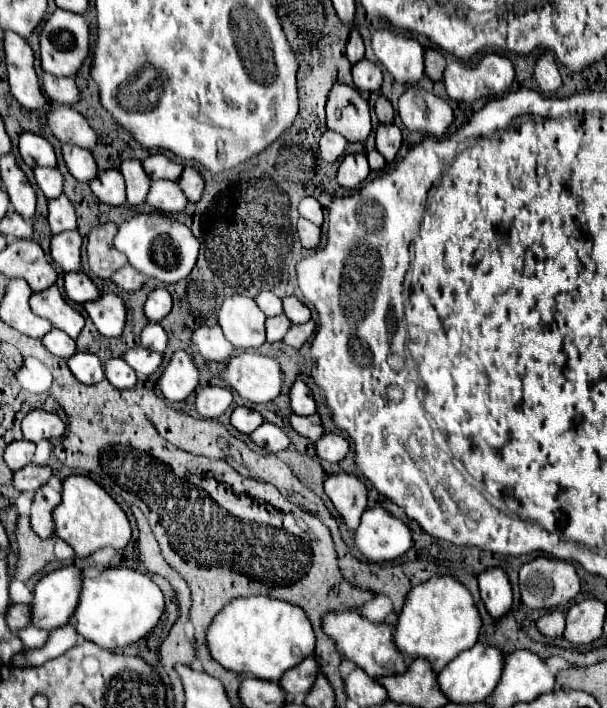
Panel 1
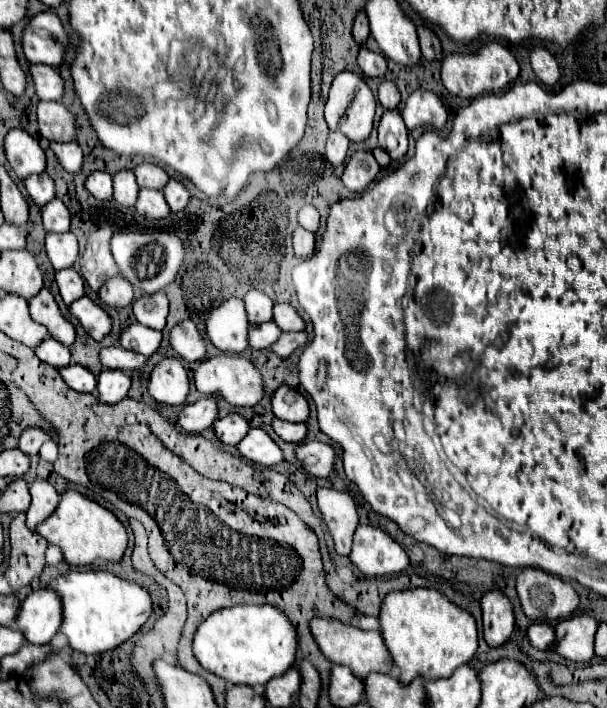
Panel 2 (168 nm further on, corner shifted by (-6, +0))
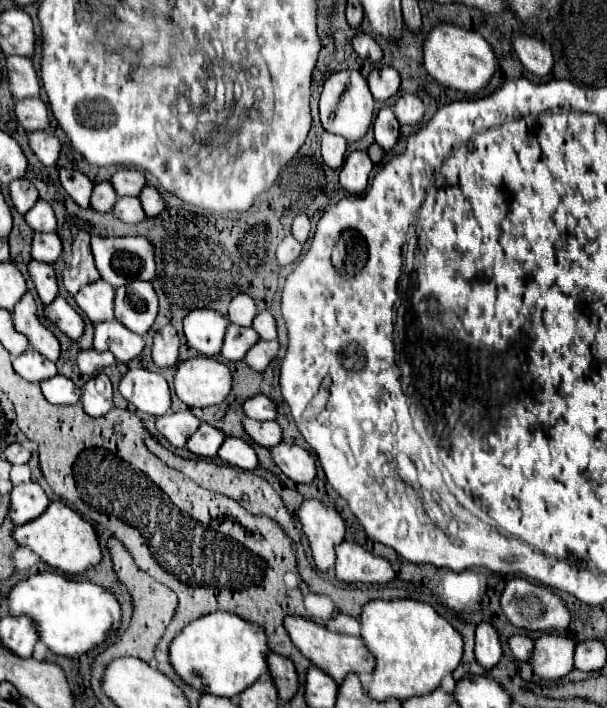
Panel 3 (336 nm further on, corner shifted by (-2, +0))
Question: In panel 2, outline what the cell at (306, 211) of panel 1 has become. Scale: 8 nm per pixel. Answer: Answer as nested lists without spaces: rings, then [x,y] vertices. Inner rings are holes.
[[[306,205],[298,211],[298,225],[306,231],[318,231],[320,225],[320,215],[314,205]]]

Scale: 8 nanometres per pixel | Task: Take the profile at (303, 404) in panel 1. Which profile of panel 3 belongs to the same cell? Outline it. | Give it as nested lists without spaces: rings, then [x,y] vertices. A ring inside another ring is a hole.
[[[262,393],[244,403],[244,413],[246,417],[256,419],[256,421],[276,421],[278,417],[276,401],[272,401],[272,397],[262,395]]]

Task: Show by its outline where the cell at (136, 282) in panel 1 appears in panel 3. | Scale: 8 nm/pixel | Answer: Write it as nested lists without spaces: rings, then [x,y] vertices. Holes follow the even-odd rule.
[[[104,279],[82,287],[74,299],[82,309],[84,317],[88,317],[90,321],[100,323],[114,319],[114,287]]]

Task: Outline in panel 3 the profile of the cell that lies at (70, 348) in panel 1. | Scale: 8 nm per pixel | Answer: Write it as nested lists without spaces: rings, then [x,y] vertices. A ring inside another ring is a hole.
[[[28,349],[24,355],[16,357],[12,363],[18,375],[22,375],[28,381],[36,381],[36,383],[40,383],[42,379],[54,377],[58,373],[56,363],[40,355],[36,349]]]

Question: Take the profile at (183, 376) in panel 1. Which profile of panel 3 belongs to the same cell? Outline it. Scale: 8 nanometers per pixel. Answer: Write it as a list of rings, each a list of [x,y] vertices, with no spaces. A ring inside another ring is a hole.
[[[132,369],[120,381],[120,393],[138,411],[154,417],[168,413],[170,409],[170,385],[160,373],[146,369]]]

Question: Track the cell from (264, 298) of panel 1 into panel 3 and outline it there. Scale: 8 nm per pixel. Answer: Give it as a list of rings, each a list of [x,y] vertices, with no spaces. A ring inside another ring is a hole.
[[[240,293],[230,301],[228,307],[228,319],[240,327],[252,327],[252,321],[256,317],[258,309],[254,299],[248,293]]]

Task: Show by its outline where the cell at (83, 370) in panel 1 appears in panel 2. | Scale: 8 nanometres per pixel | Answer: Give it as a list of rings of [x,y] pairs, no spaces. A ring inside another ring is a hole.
[[[68,365],[60,369],[60,377],[72,391],[78,393],[94,393],[96,391],[96,377],[82,365]]]

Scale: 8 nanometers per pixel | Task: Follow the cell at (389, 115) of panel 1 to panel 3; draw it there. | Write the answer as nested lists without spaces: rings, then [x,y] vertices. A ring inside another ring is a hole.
[[[376,67],[368,77],[368,85],[370,85],[374,99],[388,101],[390,97],[394,97],[398,93],[400,75],[392,67]]]

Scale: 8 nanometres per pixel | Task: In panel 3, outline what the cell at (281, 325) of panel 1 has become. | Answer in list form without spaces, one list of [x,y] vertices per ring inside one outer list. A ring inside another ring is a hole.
[[[230,325],[228,327],[228,335],[224,337],[224,347],[220,357],[226,361],[238,361],[244,359],[248,349],[254,347],[254,343],[260,337],[256,335],[256,331],[252,327],[240,327],[240,325]]]

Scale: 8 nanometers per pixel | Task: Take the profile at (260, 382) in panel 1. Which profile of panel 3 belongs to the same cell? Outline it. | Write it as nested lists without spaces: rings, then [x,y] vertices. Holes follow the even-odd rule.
[[[194,357],[178,363],[174,389],[180,401],[190,407],[224,403],[232,391],[234,375],[226,361],[216,357]]]

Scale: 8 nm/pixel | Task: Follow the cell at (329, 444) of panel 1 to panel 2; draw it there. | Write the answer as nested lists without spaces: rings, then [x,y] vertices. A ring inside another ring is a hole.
[[[308,441],[296,447],[296,459],[302,463],[304,471],[312,477],[328,477],[336,459],[336,449],[326,443]]]

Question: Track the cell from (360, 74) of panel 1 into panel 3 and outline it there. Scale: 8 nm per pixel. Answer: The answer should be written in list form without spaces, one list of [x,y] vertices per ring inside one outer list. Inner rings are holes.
[[[358,33],[358,35],[354,37],[354,51],[358,53],[360,59],[370,61],[370,63],[374,63],[374,65],[378,65],[378,63],[382,61],[382,49],[380,49],[378,43],[376,43],[370,35],[366,35],[366,33]]]

